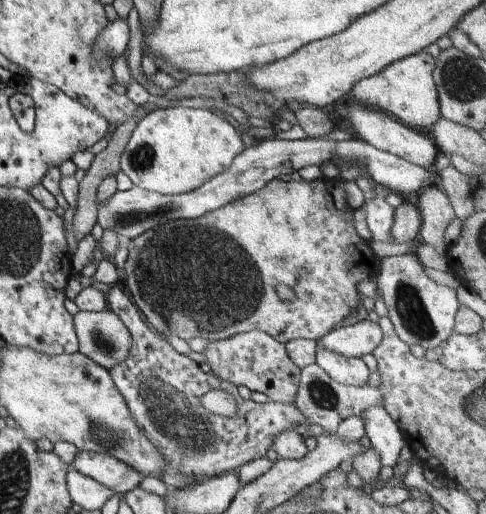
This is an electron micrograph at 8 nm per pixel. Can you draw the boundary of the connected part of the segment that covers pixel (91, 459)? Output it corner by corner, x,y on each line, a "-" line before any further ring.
78,451
75,462
69,466
107,487
111,493
125,494
139,487
144,479
137,469
125,461
101,452

